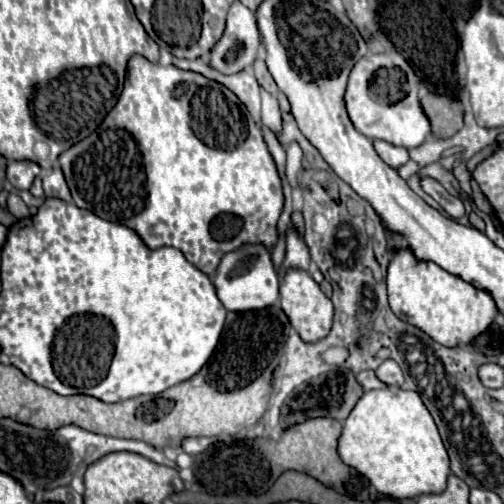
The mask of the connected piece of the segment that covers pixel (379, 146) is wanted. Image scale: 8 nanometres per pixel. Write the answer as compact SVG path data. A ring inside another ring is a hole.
M374 139L372 145L374 145L378 157L380 157L384 163L388 163L390 167L394 167L394 169L396 169L398 165L402 165L404 161L408 161L408 151L402 149L402 147L394 147L394 145L390 145L390 143L386 143L386 141L380 141L380 139Z

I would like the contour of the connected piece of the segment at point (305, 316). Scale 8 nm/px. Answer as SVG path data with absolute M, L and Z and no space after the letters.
M292 269L286 273L286 277L280 283L280 303L282 303L282 311L290 319L290 325L298 331L302 341L316 343L330 333L332 317L334 317L332 301L322 293L318 283L306 271Z

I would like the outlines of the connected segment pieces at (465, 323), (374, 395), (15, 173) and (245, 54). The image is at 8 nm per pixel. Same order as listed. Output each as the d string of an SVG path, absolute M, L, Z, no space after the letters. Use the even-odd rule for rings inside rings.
M408 249L390 261L386 283L388 301L394 315L446 347L472 345L490 329L494 319L500 315L494 299L488 293L444 271L436 263L416 261Z
M376 389L364 393L344 421L338 453L346 465L354 467L382 495L392 499L440 493L450 475L450 459L436 423L416 391Z
M14 161L8 165L6 177L16 189L30 189L32 181L40 175L40 165L34 161Z
M240 1L228 9L226 29L220 41L210 51L208 65L222 75L234 75L252 67L256 61L260 35L256 29L256 15Z

